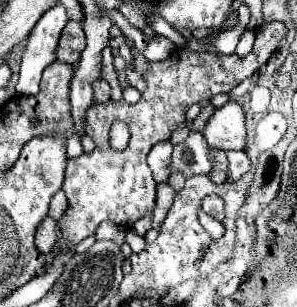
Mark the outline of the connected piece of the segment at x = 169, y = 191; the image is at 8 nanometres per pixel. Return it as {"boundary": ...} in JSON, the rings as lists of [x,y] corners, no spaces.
{"boundary":[[[157,184],[157,206],[155,206],[155,218],[153,218],[153,228],[162,226],[164,219],[167,216],[168,210],[171,207],[171,202],[175,198],[175,190],[169,184]]]}

